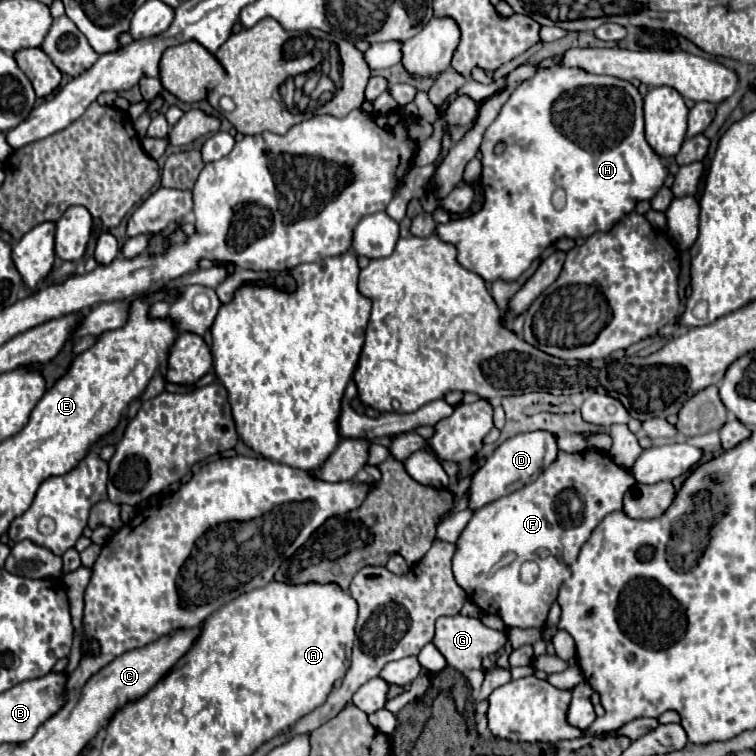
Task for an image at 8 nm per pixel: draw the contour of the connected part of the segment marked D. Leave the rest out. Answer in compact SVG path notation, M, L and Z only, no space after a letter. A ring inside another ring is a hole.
M524 432L514 438L508 438L474 474L470 508L472 510L482 508L502 496L520 490L524 484L530 484L532 480L536 480L540 472L544 472L552 464L552 460L556 460L556 456L558 456L558 444L556 444L556 436L550 432Z

